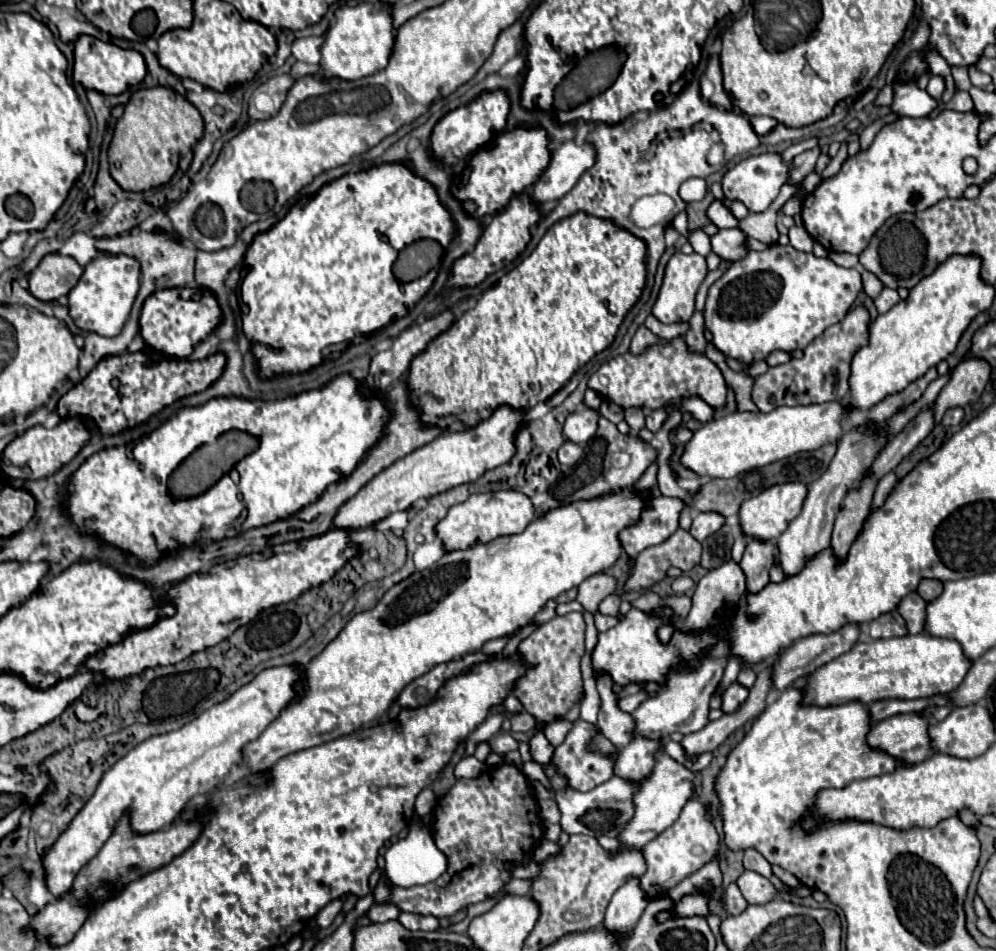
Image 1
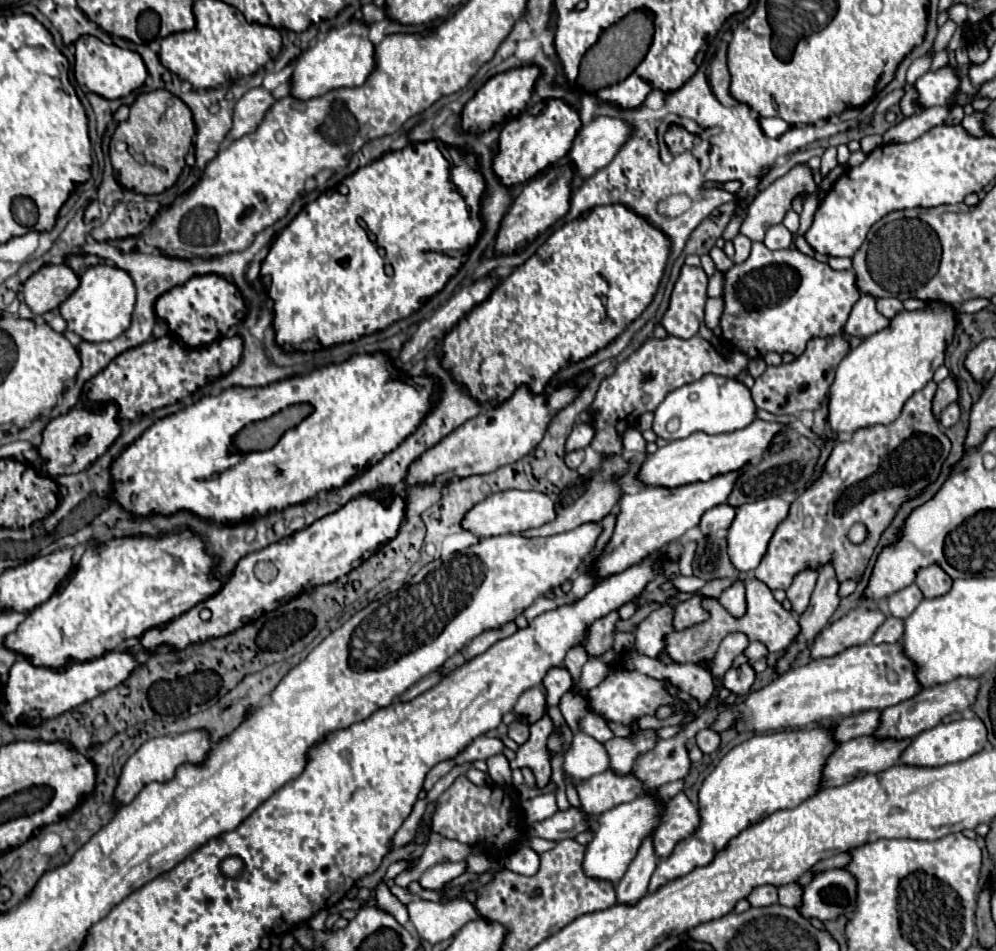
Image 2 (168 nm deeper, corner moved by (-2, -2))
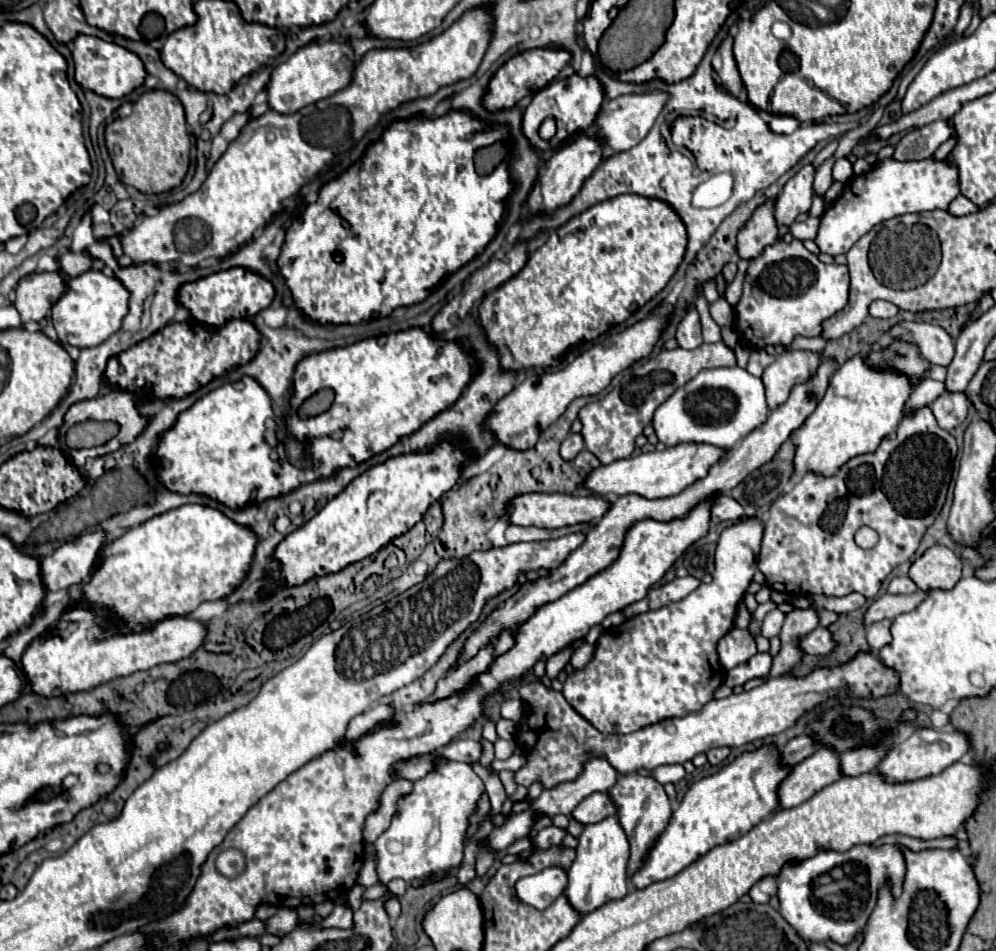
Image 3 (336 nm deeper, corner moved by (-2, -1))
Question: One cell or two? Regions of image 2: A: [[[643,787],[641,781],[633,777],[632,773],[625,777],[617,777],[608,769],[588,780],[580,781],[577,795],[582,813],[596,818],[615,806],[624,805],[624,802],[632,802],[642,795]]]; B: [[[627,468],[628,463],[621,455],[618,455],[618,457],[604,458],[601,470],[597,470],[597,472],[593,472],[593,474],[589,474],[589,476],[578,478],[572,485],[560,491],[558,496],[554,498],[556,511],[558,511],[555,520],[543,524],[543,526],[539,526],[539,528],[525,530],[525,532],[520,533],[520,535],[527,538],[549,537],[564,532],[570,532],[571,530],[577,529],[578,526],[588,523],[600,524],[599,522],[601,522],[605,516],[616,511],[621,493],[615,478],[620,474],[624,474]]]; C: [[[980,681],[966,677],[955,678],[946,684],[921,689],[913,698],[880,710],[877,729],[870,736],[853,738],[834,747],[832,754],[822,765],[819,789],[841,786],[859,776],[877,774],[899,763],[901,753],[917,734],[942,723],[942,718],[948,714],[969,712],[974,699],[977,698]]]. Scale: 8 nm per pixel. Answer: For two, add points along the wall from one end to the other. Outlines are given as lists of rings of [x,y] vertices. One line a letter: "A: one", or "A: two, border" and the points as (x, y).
A: one
B: one
C: two, border (870, 736), (873, 735), (878, 740), (892, 737), (897, 740), (907, 739), (909, 741)

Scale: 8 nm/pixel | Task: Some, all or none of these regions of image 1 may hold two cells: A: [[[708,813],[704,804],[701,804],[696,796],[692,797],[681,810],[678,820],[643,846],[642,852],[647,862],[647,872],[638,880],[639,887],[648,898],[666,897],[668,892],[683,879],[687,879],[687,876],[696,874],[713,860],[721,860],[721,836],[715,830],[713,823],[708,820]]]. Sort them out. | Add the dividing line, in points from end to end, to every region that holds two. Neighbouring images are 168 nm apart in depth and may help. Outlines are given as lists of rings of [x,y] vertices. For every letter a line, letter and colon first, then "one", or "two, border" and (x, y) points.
A: one

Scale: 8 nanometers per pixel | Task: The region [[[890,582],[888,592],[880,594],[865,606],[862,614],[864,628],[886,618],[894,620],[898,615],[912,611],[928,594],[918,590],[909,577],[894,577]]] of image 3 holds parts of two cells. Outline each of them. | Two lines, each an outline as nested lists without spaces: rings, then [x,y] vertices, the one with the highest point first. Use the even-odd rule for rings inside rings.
[[[894,577],[887,591],[891,595],[910,595],[916,593],[918,587],[909,577]]]
[[[920,590],[910,595],[891,595],[889,592],[880,594],[865,606],[862,614],[864,628],[869,628],[873,623],[886,618],[894,620],[898,615],[912,611],[921,604],[927,594]]]

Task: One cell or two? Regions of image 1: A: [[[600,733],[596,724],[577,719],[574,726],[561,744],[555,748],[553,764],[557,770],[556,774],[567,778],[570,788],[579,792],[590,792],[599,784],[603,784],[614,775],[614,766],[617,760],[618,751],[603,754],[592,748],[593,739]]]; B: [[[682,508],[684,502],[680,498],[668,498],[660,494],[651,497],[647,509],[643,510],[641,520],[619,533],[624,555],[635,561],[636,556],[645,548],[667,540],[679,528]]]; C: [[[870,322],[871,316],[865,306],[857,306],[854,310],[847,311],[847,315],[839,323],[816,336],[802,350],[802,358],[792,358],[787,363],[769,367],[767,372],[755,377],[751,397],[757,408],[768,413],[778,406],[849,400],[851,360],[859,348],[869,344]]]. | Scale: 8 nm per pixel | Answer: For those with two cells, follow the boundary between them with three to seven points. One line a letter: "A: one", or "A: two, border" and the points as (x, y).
A: one
B: one
C: one

